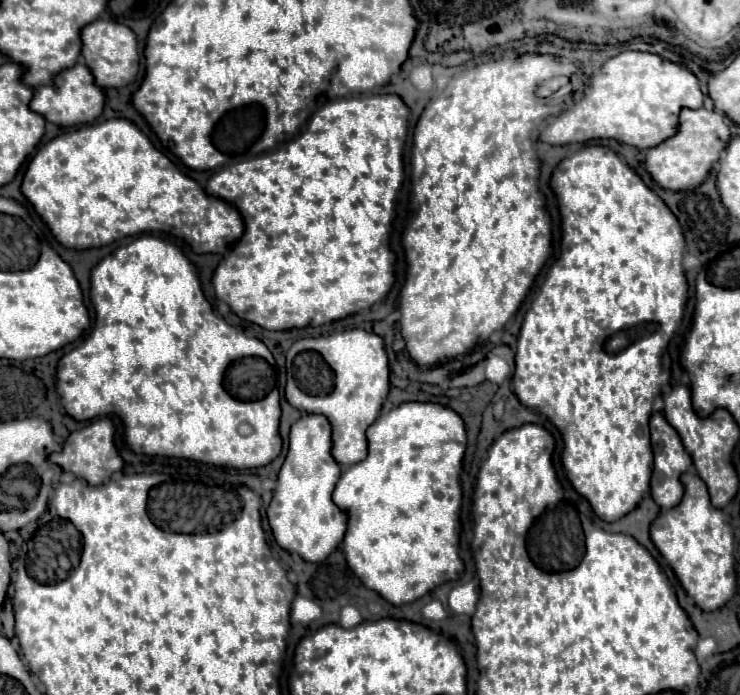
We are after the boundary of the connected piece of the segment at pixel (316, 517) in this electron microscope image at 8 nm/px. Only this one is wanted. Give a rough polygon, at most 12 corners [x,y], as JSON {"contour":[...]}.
{"contour":[[331,422],[291,426],[267,518],[307,562],[343,540]]}

